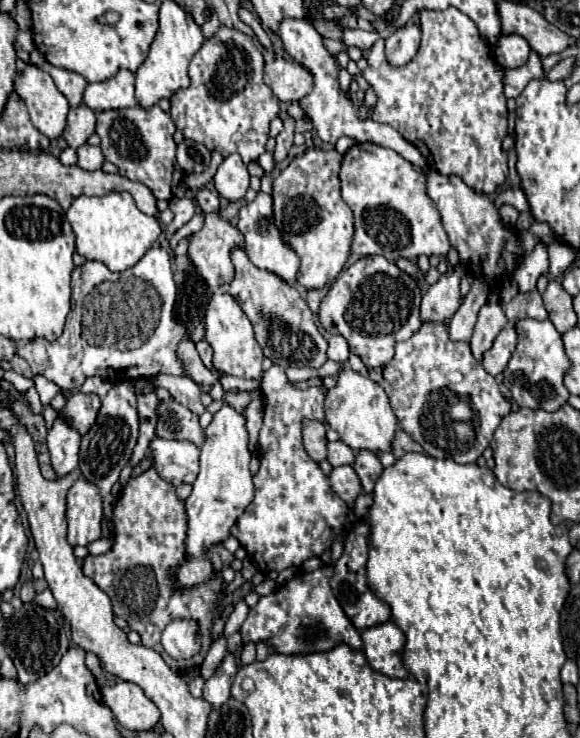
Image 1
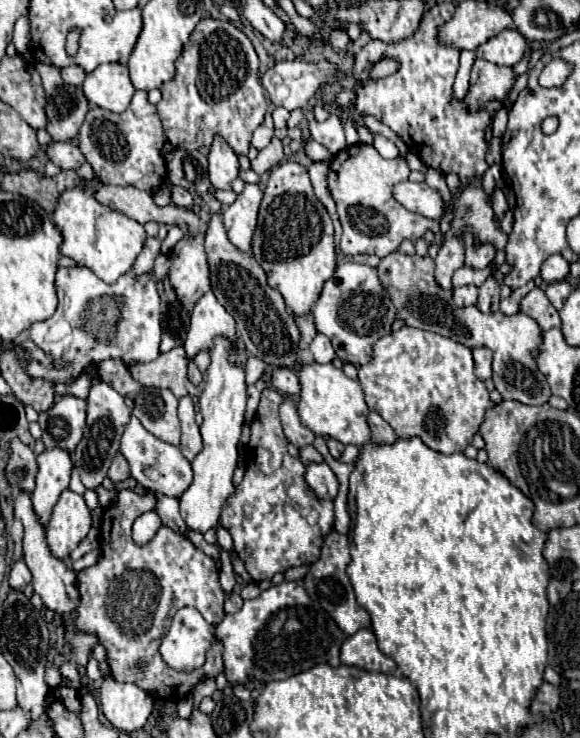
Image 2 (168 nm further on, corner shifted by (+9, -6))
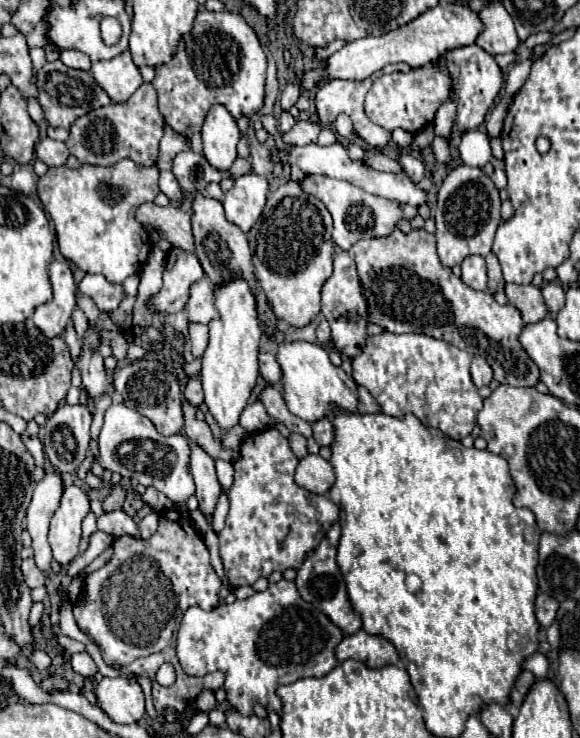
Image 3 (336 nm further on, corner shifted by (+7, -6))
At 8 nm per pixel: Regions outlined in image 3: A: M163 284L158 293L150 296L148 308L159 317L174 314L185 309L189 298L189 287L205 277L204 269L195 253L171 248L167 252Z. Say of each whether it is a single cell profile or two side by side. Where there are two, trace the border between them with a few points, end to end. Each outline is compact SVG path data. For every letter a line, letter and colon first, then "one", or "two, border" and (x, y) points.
A: one

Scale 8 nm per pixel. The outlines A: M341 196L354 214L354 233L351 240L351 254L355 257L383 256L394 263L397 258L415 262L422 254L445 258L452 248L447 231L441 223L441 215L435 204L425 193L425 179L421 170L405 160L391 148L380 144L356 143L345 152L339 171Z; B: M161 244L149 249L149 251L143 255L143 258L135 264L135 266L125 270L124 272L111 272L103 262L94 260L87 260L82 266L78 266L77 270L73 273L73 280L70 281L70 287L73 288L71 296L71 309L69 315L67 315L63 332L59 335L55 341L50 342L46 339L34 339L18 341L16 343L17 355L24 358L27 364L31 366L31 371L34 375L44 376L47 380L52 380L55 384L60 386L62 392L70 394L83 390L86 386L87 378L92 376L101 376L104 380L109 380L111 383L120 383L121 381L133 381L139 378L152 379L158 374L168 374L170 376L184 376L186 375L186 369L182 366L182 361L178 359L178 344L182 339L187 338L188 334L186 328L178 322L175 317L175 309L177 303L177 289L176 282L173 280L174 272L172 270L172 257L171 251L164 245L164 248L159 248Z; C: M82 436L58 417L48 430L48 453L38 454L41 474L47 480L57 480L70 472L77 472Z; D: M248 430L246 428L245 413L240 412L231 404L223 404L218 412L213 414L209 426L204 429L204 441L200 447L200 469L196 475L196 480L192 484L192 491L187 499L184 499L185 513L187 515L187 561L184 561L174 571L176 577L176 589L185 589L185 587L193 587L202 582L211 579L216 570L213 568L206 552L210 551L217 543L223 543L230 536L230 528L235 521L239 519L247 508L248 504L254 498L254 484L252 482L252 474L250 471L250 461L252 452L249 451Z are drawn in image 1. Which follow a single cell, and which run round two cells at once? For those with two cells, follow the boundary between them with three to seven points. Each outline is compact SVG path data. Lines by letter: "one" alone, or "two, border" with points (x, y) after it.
A: one
B: one
C: two, border (48, 453), (50, 465), (58, 478)
D: one

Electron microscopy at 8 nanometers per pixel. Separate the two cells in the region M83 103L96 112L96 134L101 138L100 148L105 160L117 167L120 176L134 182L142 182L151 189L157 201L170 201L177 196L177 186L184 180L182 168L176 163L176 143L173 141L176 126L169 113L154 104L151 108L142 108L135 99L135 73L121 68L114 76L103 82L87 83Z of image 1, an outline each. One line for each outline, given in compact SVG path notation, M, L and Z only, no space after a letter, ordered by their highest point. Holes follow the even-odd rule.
M121 68L108 80L87 83L83 103L96 113L135 107L135 73Z
M158 104L151 108L136 105L96 113L96 134L101 138L105 160L117 167L120 176L149 187L157 201L172 200L178 194L177 186L184 180L183 170L176 163L175 132L173 119Z

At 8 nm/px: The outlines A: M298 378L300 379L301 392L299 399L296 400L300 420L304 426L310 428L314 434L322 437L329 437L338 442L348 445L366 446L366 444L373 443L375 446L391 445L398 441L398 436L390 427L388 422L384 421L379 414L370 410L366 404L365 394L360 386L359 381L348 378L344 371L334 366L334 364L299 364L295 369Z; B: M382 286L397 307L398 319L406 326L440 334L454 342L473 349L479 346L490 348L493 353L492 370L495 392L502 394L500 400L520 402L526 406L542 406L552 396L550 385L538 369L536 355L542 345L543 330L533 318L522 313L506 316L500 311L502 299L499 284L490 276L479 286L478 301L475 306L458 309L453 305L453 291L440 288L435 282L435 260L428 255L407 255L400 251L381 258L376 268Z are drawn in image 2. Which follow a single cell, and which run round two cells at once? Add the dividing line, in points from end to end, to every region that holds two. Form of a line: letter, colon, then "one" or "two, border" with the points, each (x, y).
A: two, border (371, 411), (367, 416), (371, 442)
B: two, border (475, 307), (483, 313), (498, 311)

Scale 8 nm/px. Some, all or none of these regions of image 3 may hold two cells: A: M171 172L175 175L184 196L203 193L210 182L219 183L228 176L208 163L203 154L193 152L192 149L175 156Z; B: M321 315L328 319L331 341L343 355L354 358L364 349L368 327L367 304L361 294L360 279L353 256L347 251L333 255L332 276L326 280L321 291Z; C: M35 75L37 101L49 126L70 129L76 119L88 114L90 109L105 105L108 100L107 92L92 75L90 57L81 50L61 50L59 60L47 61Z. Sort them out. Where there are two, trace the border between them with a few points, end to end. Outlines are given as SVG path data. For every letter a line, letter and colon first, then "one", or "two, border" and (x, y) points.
A: one
B: one
C: two, border (59, 58), (69, 67), (88, 69), (90, 71)

